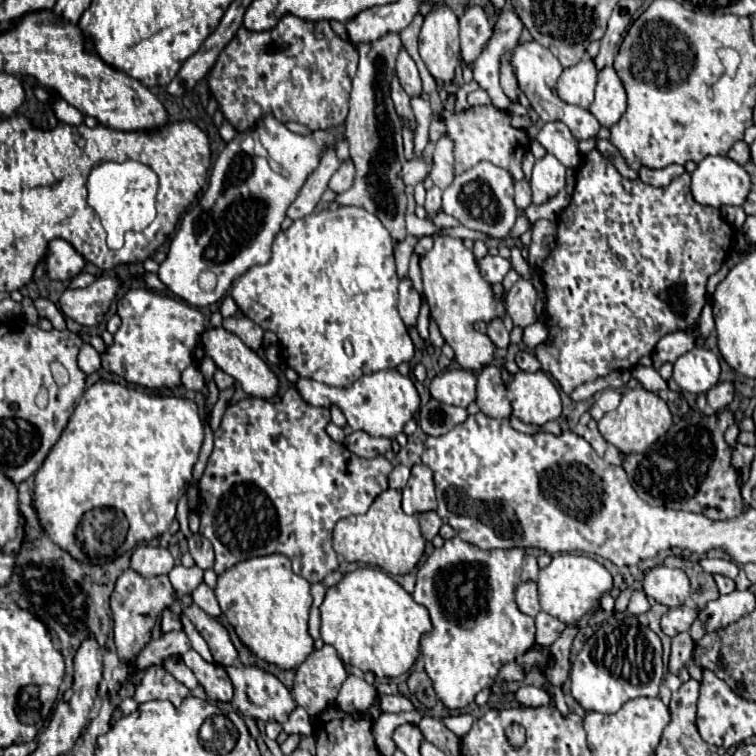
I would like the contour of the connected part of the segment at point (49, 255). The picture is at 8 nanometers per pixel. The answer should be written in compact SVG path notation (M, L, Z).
M52 239L44 255L46 273L54 281L68 281L84 269L84 257L74 251L74 247L64 239Z

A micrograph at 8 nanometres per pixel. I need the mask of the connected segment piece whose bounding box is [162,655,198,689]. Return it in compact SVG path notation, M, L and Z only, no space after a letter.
M176 655L168 657L168 659L164 659L162 667L164 667L176 681L180 681L182 685L186 685L188 689L194 689L194 687L198 685L194 673L186 667L186 663L182 661L182 657L176 657Z

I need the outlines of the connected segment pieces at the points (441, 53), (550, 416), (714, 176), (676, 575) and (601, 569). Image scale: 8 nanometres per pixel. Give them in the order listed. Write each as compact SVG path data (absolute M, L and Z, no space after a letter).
M446 5L434 7L426 15L420 31L420 57L440 85L452 83L460 65L458 55L458 17Z
M518 371L508 385L508 399L514 409L512 415L532 425L554 421L562 411L560 393L544 371Z
M706 157L692 173L692 195L700 205L742 205L750 185L744 167L728 157Z
M658 565L650 569L642 581L648 597L668 607L680 607L690 597L690 581L682 569L668 569Z
M560 553L552 557L552 563L548 567L540 569L536 585L542 611L560 619L566 625L572 625L580 621L590 609L594 609L600 603L600 597L612 589L612 575L606 571L604 565L588 555Z

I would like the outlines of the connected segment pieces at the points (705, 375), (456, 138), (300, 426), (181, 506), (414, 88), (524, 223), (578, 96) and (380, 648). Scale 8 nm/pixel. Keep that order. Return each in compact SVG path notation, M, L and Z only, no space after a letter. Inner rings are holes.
M694 347L676 359L672 379L682 391L706 393L720 379L720 361L710 349Z
M484 105L484 107L470 107L468 111L462 113L454 113L448 119L442 121L432 121L430 125L430 139L438 141L440 135L448 133L452 137L452 141L456 143L454 147L454 171L456 175L460 175L462 171L474 167L474 163L480 163L482 159L498 165L498 167L506 167L514 179L522 179L522 157L524 153L530 149L530 139L522 129L514 129L508 121L508 117L504 113L500 113L494 105Z
M288 387L276 403L248 397L228 405L220 427L214 431L214 451L200 479L198 505L200 533L210 539L216 551L216 575L240 561L272 553L290 557L294 573L308 583L320 583L328 573L338 569L332 549L334 525L348 515L368 511L370 503L388 489L392 463L384 455L360 459L342 443L334 443L324 431L328 421L330 411L306 403L296 387Z
M184 494L178 501L177 510L176 510L176 519L180 525L180 531L185 535L186 539L188 539L192 533L189 529L188 515L189 508L187 505L187 497Z
M402 49L400 55L398 55L396 75L398 75L398 81L400 81L402 89L404 89L410 97L420 97L420 95L422 95L422 81L420 81L416 63L410 59L410 55L406 53L406 49Z
M519 211L514 227L510 231L511 237L519 238L527 231L528 227L530 228L530 222L525 218L524 211Z
M590 57L582 59L582 63L568 67L562 71L562 75L556 81L558 97L564 103L590 107L594 99L594 87L596 87L596 67Z
M360 567L344 575L344 579L338 585L326 591L326 599L320 605L320 613L322 613L322 627L320 627L322 639L324 643L332 645L338 651L338 655L346 665L356 667L364 673L372 671L376 677L388 677L388 679L410 671L420 653L420 637L432 629L428 609L416 603L408 591L404 591L390 575L386 575L376 567Z

